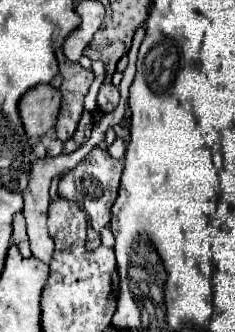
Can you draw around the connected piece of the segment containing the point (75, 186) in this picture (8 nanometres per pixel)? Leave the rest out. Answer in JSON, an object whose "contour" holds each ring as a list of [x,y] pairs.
{"contour":[[[95,146],[73,170],[69,170],[61,182],[59,182],[59,196],[73,200],[79,204],[79,208],[87,214],[87,248],[93,250],[101,244],[99,240],[99,232],[105,224],[109,224],[111,218],[111,204],[117,198],[117,190],[119,190],[119,180],[121,180],[121,172],[123,172],[123,164],[115,158],[109,156],[107,150],[101,150],[99,146]]]}

